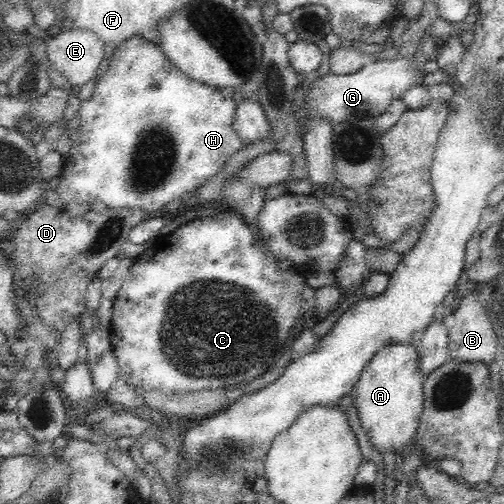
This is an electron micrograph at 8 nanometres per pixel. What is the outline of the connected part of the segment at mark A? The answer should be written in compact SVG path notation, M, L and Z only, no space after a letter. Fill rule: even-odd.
M414 345L378 350L361 372L356 384L354 407L370 444L380 453L395 453L415 438L424 407L424 379Z

